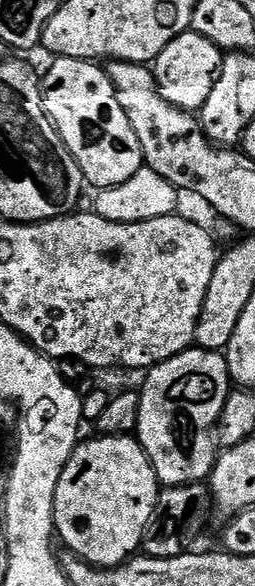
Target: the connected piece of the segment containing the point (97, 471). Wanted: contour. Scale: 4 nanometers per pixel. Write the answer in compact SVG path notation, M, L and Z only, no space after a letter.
M135 435L95 437L97 440L88 440L77 443L72 452L70 462L62 470L62 478L58 478L58 490L54 494L54 514L52 522L57 537L64 539L63 547L73 552L88 564L98 568L117 568L129 558L141 551L149 531L154 506L158 502L162 485L154 474L154 466L150 458L142 450L140 441Z

